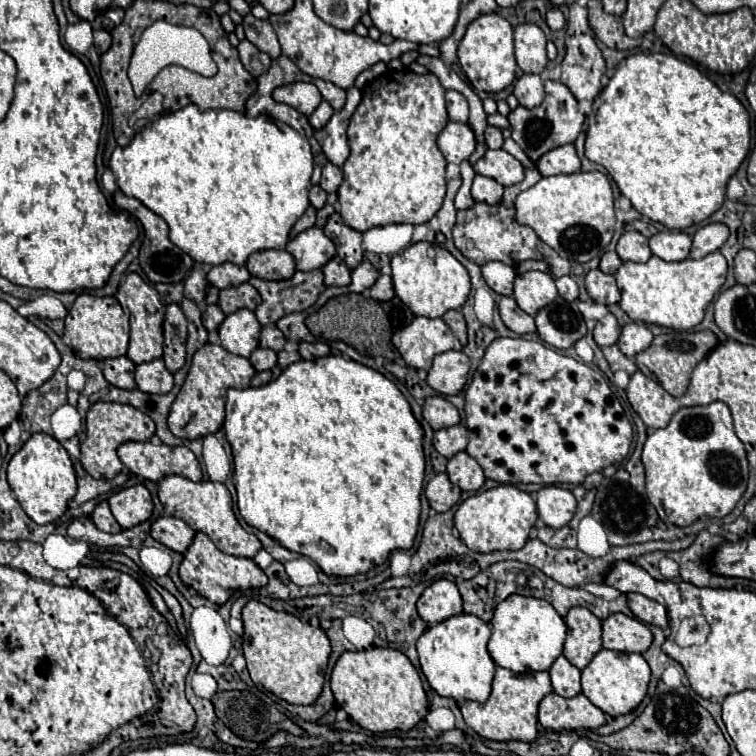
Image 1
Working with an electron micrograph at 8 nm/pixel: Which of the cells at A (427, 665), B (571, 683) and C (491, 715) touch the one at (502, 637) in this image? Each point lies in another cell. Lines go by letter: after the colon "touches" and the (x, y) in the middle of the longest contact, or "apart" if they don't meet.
A: touches (487, 646)
B: touches (554, 661)
C: touches (521, 673)

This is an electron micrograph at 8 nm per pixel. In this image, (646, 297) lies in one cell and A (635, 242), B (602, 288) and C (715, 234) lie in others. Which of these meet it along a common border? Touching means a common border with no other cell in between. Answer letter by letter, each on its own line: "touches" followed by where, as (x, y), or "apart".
A: touches (638, 262)
B: touches (618, 288)
C: touches (704, 256)

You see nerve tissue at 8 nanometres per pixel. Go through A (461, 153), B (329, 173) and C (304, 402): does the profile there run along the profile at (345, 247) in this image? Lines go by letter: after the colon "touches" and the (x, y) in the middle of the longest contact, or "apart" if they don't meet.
A: apart
B: apart
C: apart

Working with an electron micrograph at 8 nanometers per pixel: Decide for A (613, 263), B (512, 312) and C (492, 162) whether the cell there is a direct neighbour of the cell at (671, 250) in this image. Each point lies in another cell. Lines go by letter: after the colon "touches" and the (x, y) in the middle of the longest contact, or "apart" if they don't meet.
A: apart
B: apart
C: apart

